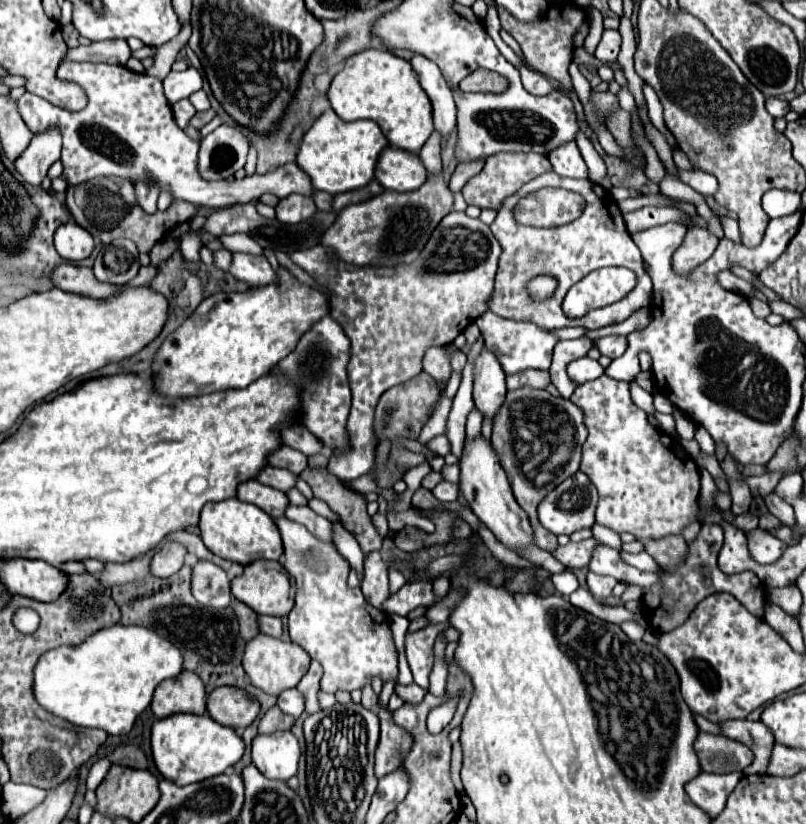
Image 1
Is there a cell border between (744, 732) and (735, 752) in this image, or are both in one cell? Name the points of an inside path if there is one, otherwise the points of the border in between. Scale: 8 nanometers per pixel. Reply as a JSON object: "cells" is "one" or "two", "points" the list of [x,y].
{"cells":"two","points":[[722,734],[734,741],[747,745],[755,755],[753,763],[743,773]]}

